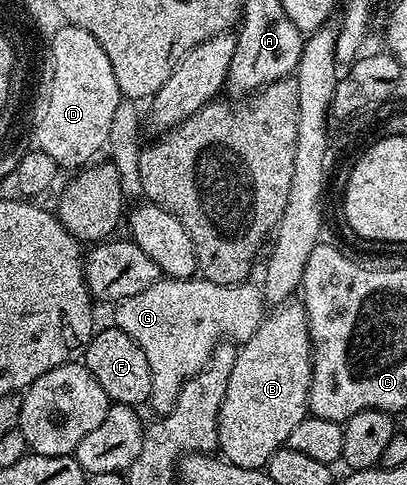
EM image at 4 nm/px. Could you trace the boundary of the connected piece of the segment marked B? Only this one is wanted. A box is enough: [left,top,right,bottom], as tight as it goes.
[217,302,314,469]

